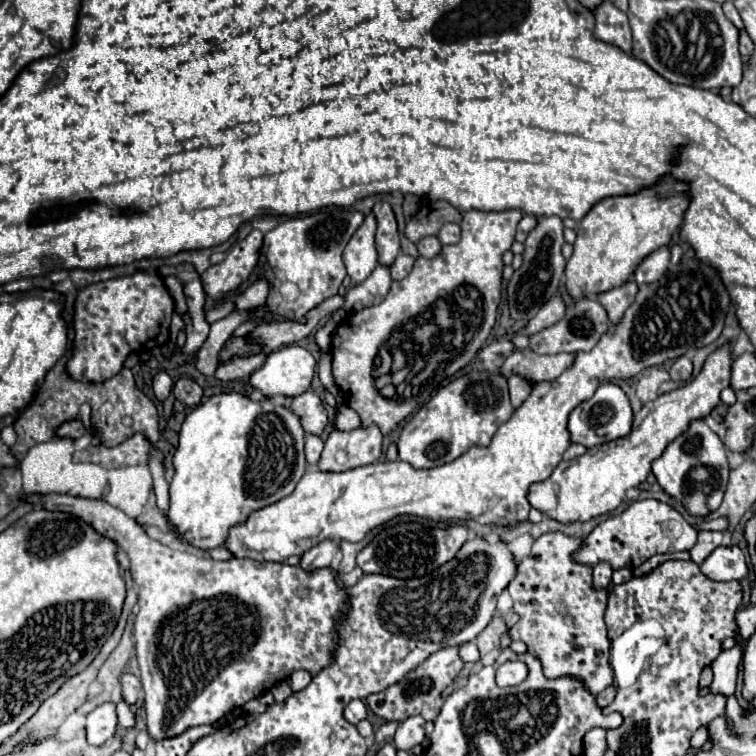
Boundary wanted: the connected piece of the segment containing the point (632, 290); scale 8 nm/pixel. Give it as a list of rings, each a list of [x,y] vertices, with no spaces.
[[[628,281],[622,287],[616,287],[616,289],[610,289],[610,291],[598,295],[598,301],[604,305],[604,309],[606,309],[608,319],[610,319],[612,325],[616,325],[620,321],[620,317],[624,317],[628,305],[632,305],[636,293],[638,293],[636,283]]]

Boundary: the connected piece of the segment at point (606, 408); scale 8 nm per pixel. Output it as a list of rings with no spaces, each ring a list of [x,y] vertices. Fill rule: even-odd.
[[[612,381],[600,383],[596,393],[588,401],[580,403],[570,413],[570,419],[568,419],[570,441],[580,443],[580,445],[584,445],[588,449],[596,447],[596,445],[602,445],[602,443],[608,443],[608,441],[614,441],[614,439],[620,439],[620,437],[626,437],[630,433],[630,429],[632,429],[632,409],[630,409],[628,397]]]

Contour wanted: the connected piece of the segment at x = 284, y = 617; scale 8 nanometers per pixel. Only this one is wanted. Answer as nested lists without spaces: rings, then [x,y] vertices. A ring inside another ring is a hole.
[[[48,493],[48,495],[28,495],[26,501],[30,503],[42,503],[44,509],[48,511],[64,511],[64,513],[70,513],[70,515],[76,515],[80,519],[84,519],[88,525],[92,525],[100,535],[112,539],[130,559],[130,573],[132,573],[132,579],[134,583],[138,585],[138,605],[140,605],[140,611],[136,615],[136,623],[134,623],[134,641],[136,641],[136,657],[138,657],[138,665],[140,665],[140,679],[142,679],[142,685],[144,685],[144,709],[146,709],[146,729],[148,729],[148,735],[152,737],[152,741],[160,741],[160,739],[170,739],[170,737],[176,737],[180,733],[184,733],[186,729],[190,727],[196,727],[196,725],[206,725],[206,723],[216,723],[220,721],[226,713],[230,713],[232,709],[236,707],[242,707],[244,703],[248,703],[250,699],[258,697],[262,691],[268,691],[272,689],[274,683],[278,681],[284,681],[292,671],[296,669],[306,669],[310,671],[312,675],[316,675],[320,669],[328,667],[332,663],[332,651],[336,647],[336,623],[338,619],[342,617],[344,613],[344,603],[348,599],[346,595],[346,589],[344,587],[338,587],[336,579],[338,575],[332,571],[332,569],[316,569],[316,571],[304,571],[302,567],[298,565],[286,565],[286,563],[260,563],[260,561],[252,561],[252,559],[230,559],[230,561],[216,561],[208,555],[198,555],[198,553],[192,553],[192,551],[174,551],[166,545],[162,545],[160,541],[154,541],[146,535],[146,531],[142,529],[142,525],[128,517],[126,513],[122,513],[120,509],[112,507],[110,503],[102,501],[102,499],[84,499],[84,497],[72,497],[72,495],[58,495],[58,493]],[[178,613],[184,613],[184,619],[172,619],[172,617],[178,617]]]

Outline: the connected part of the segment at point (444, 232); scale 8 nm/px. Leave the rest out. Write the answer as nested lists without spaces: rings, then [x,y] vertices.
[[[446,223],[440,233],[438,233],[438,239],[442,245],[454,245],[458,239],[460,239],[460,225],[456,223]]]

